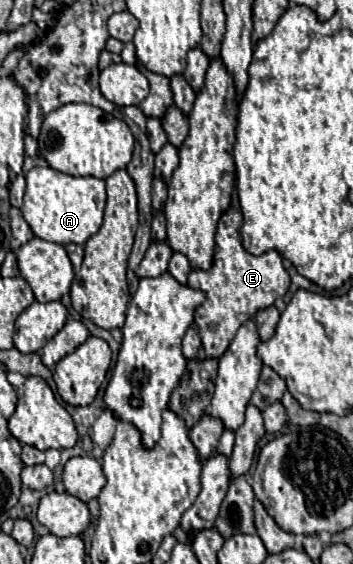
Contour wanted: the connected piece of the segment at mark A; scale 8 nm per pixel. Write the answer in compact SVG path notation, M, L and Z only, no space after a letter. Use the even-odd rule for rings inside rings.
M35 166L27 172L25 204L21 208L33 234L57 244L85 244L103 222L105 180L93 176L69 176L51 166Z

